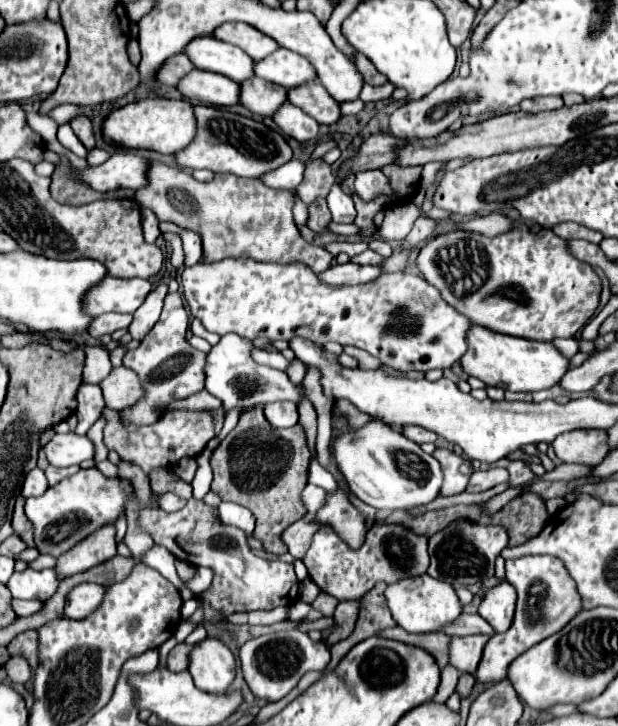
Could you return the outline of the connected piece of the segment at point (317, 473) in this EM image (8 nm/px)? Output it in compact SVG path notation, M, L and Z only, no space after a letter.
M316 459L310 463L310 477L308 477L308 481L318 485L318 487L322 487L326 493L334 493L338 489L334 477Z

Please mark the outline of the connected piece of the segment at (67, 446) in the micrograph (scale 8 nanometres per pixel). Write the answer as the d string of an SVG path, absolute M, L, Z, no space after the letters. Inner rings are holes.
M56 433L44 445L44 453L50 465L70 467L70 465L80 465L86 459L92 459L94 445L88 437L80 437L76 433Z

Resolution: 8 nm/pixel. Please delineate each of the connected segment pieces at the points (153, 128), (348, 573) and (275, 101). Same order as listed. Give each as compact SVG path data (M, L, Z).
M162 97L142 99L138 103L130 103L112 111L102 123L102 137L106 141L118 143L126 149L148 149L168 155L174 155L176 151L186 147L194 135L196 135L196 121L192 105L184 99L182 101Z
M376 523L372 531L368 531L364 545L358 551L354 551L334 533L332 527L322 527L312 539L312 545L304 557L304 565L308 567L308 575L318 585L320 591L336 597L338 601L350 601L360 599L378 581L390 585L404 577L424 575L428 569L426 547L428 547L426 537L412 533L402 525Z
M260 77L248 79L240 85L240 105L254 115L272 115L286 101L286 87L268 83Z

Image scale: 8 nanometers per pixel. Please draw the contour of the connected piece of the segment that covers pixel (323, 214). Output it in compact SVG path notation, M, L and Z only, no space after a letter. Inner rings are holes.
M318 199L316 203L312 203L312 207L308 207L308 219L306 225L312 231L326 231L326 223L330 221L330 211L328 207L324 207L324 199Z

